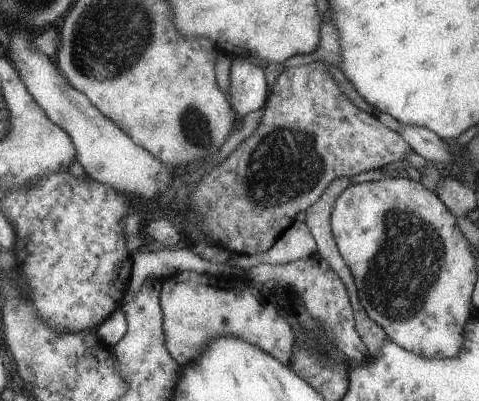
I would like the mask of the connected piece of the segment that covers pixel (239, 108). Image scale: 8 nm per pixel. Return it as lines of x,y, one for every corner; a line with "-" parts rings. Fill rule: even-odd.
243,55
231,57
229,66
228,96
234,112
240,120
252,110
258,110
266,102
266,84
264,72
260,66
254,66
254,60

